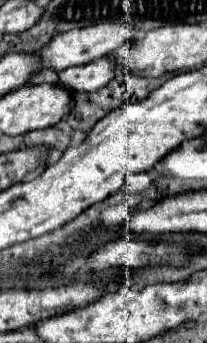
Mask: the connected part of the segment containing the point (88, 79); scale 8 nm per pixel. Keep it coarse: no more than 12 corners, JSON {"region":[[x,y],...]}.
{"region":[[110,58],[58,74],[68,92],[90,92],[116,76]]}

